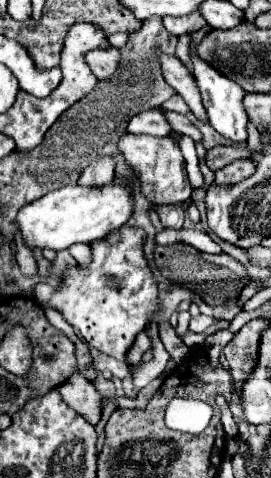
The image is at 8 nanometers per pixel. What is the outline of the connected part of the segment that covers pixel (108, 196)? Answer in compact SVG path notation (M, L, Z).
M114 180L108 188L64 186L22 206L16 216L16 230L20 232L24 244L30 250L50 248L60 252L76 242L92 242L106 238L130 218L130 210L132 210L132 198L126 182L118 184Z

